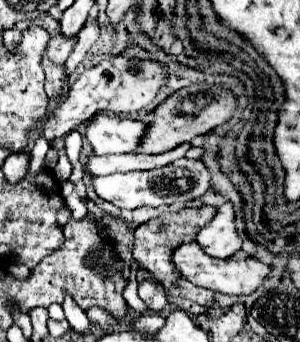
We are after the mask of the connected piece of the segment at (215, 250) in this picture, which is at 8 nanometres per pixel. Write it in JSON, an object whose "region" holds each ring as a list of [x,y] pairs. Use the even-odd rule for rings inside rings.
{"region":[[[222,204],[214,218],[196,234],[200,248],[214,258],[230,258],[240,250],[240,238],[234,228],[232,204]]]}

